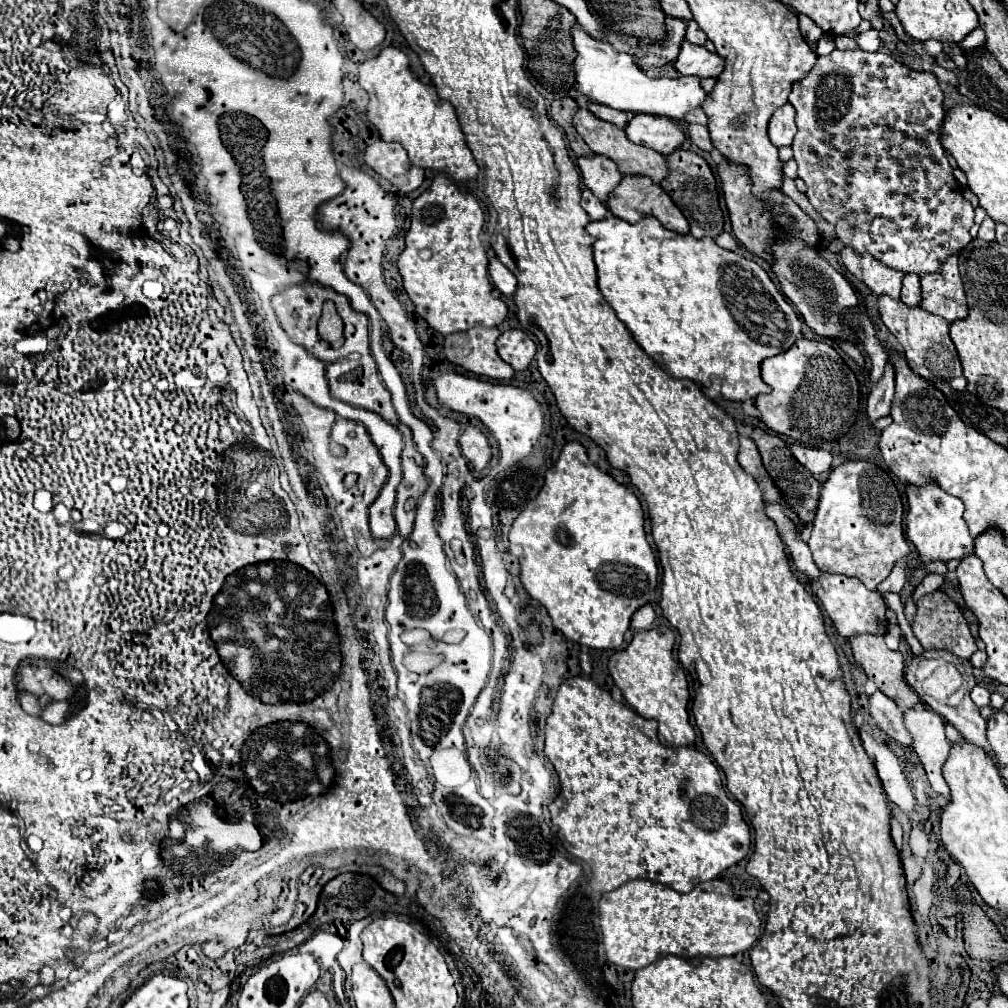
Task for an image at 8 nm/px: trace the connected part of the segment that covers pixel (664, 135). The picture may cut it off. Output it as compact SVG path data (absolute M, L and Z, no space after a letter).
M635 115L627 123L625 133L633 143L645 145L663 155L673 153L685 141L681 127L673 119L667 121L667 117L655 115Z

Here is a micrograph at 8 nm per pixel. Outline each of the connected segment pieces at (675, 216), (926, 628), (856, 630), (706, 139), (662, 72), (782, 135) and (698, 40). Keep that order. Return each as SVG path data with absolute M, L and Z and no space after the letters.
M625 175L621 179L621 183L615 187L615 191L609 195L607 207L611 209L611 213L615 217L621 217L621 219L625 219L629 223L635 223L635 211L637 211L641 215L653 215L653 217L657 217L671 231L689 233L689 223L683 217L683 213L675 207L675 203L671 201L671 197L661 189L661 185L653 183L649 177L643 177L643 175Z
M941 591L929 593L917 601L917 617L913 623L913 633L925 649L945 649L945 651L951 651L965 661L969 661L971 655L977 651L975 639L969 631L969 625L963 617L961 609Z
M821 571L819 577L811 579L811 589L813 589L813 595L823 603L823 609L833 619L837 631L843 637L851 637L851 635L859 635L859 633L883 635L887 631L887 619L885 619L887 605L885 605L883 597L877 591L869 591L859 579Z
M689 125L689 137L691 137L691 141L699 147L699 149L703 149L703 151L713 151L715 147L711 145L711 137L709 137L709 129L707 127L703 127L703 125Z
M671 61L671 63L663 65L663 67L647 69L647 75L651 75L651 77L677 77L679 73L677 73L677 69L673 67L673 61Z
M785 103L781 109L773 113L769 121L769 137L777 147L789 147L795 133L795 109L791 109L791 103Z
M691 19L689 25L687 25L687 35L685 35L685 39L691 41L691 43L695 43L695 45L703 45L703 43L707 41L707 35L705 35L705 33L699 29L699 25Z

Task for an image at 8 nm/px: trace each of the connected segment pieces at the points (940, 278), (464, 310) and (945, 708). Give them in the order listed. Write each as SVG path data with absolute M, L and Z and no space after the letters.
M957 255L949 257L943 263L941 273L921 275L921 289L923 289L921 307L925 311L943 317L949 323L967 317L967 301L957 269Z
M437 175L431 187L413 201L411 227L405 235L405 249L399 255L397 267L403 277L403 287L415 305L415 311L441 335L467 331L475 325L497 327L507 317L507 305L499 297L493 297L493 285L487 273L489 259L481 241L483 223L485 215L479 201L471 193L459 191L457 185L451 183L445 175Z
M921 693L919 697L921 697L921 701L925 701L925 705L929 709L933 709L937 715L941 715L947 723L951 723L969 743L981 747L993 759L997 769L1001 771L999 759L995 757L995 751L991 749L991 745L987 741L987 721L981 717L979 707L975 707L975 703L969 699L969 695L965 695L963 701L955 707L939 703L939 701L935 701L933 697L929 697L925 693Z

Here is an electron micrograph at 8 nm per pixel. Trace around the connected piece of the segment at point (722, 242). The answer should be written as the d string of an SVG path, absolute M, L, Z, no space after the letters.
M721 233L717 239L715 239L715 243L719 245L719 247L723 247L723 249L729 249L729 251L737 251L739 249L739 243L737 243L737 239L733 237L733 235L729 235L729 233Z

